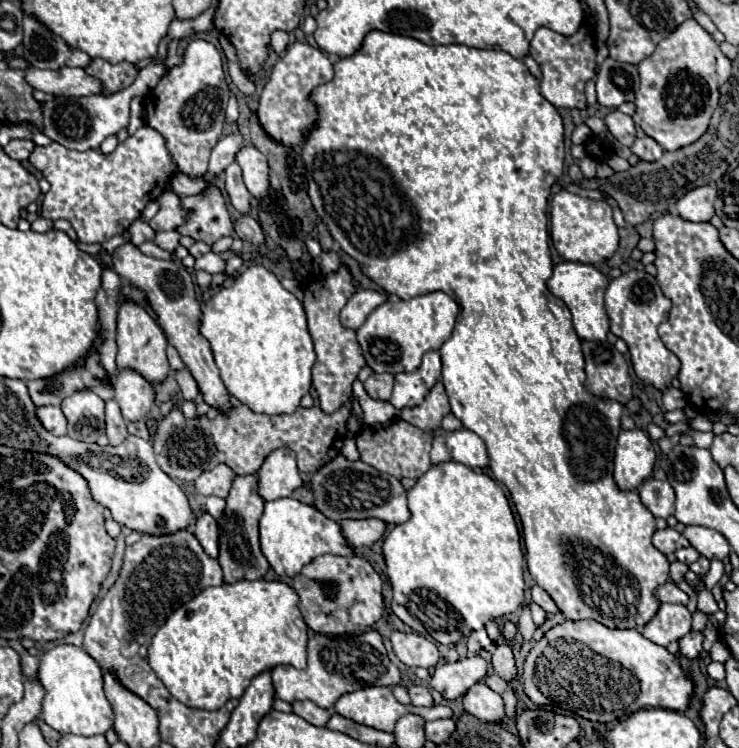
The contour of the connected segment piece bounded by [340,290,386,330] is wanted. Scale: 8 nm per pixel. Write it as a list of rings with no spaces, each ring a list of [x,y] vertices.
[[[358,290],[352,294],[352,298],[348,300],[348,304],[342,308],[340,312],[340,322],[344,328],[356,330],[360,328],[360,324],[364,324],[364,320],[368,318],[368,314],[378,308],[380,304],[384,304],[386,296],[374,290]]]

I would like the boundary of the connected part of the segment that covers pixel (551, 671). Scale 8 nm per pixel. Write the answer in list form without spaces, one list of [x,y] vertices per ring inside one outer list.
[[[566,620],[552,626],[542,640],[534,642],[524,662],[522,680],[526,694],[534,704],[542,706],[546,702],[556,702],[560,708],[572,714],[580,714],[582,718],[592,722],[626,718],[626,714],[632,714],[640,708],[668,708],[684,712],[692,694],[692,680],[688,678],[688,672],[678,666],[676,656],[672,656],[666,648],[646,640],[638,630],[608,628],[596,620]]]

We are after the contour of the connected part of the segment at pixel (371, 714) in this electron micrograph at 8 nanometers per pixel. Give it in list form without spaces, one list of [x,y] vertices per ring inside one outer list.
[[[370,686],[370,688],[362,688],[362,690],[356,690],[356,692],[344,694],[334,704],[334,710],[344,718],[350,718],[350,720],[354,720],[358,724],[364,724],[364,726],[370,726],[370,728],[376,728],[376,730],[384,730],[384,732],[394,732],[396,720],[400,716],[404,716],[404,714],[416,714],[416,716],[422,716],[424,720],[452,718],[452,710],[448,706],[428,706],[428,708],[424,708],[424,706],[418,708],[418,706],[412,706],[412,704],[404,706],[394,698],[390,688],[380,688],[380,686]]]

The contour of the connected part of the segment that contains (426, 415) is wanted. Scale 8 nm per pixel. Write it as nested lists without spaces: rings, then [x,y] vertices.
[[[438,380],[434,384],[434,388],[426,394],[424,402],[418,404],[418,406],[408,406],[408,408],[402,408],[402,414],[400,418],[418,426],[418,428],[424,428],[424,430],[436,430],[442,422],[442,418],[450,412],[450,404],[448,404],[448,396],[446,396],[446,390],[442,386],[442,382]]]

